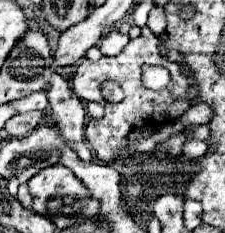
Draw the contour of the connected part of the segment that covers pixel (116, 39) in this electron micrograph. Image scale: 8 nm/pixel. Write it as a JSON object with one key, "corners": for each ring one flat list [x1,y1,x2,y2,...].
{"corners":[[113,29,103,37,99,49,103,55,117,55,119,51,123,51,127,43,129,43,129,35,121,35,117,29]]}

